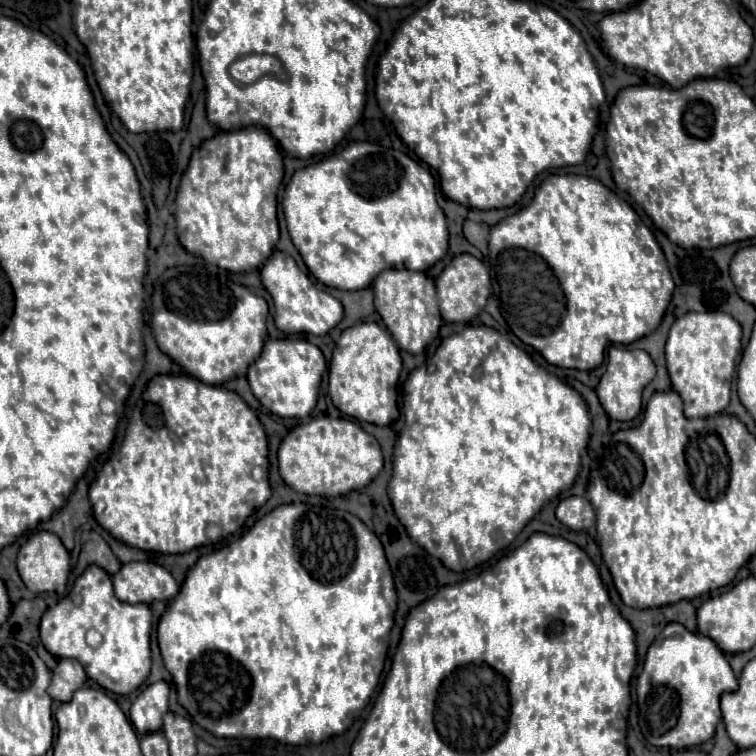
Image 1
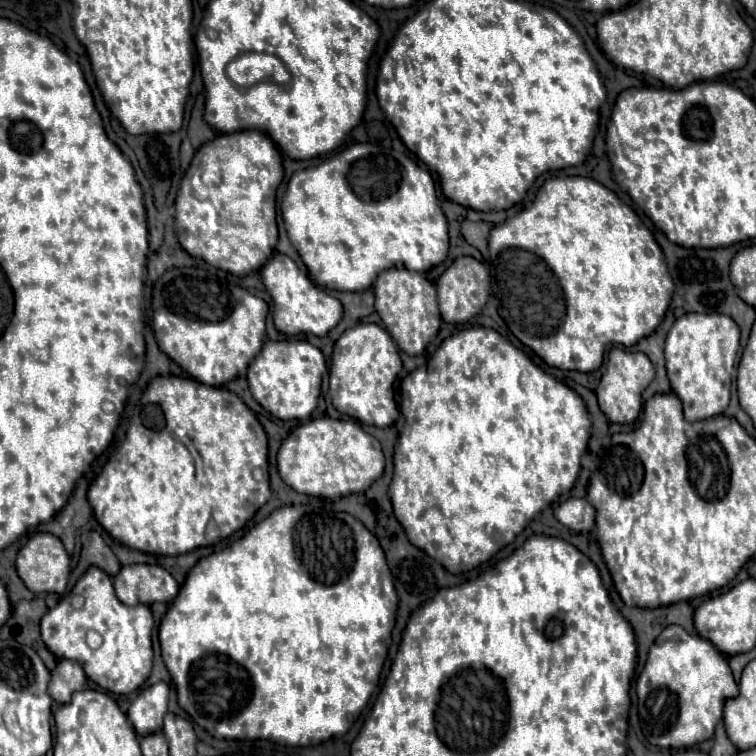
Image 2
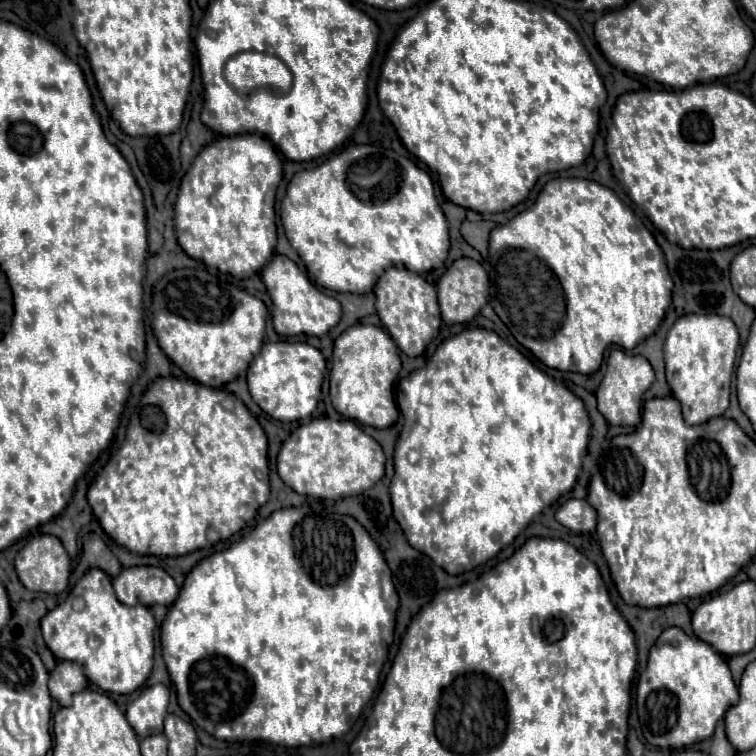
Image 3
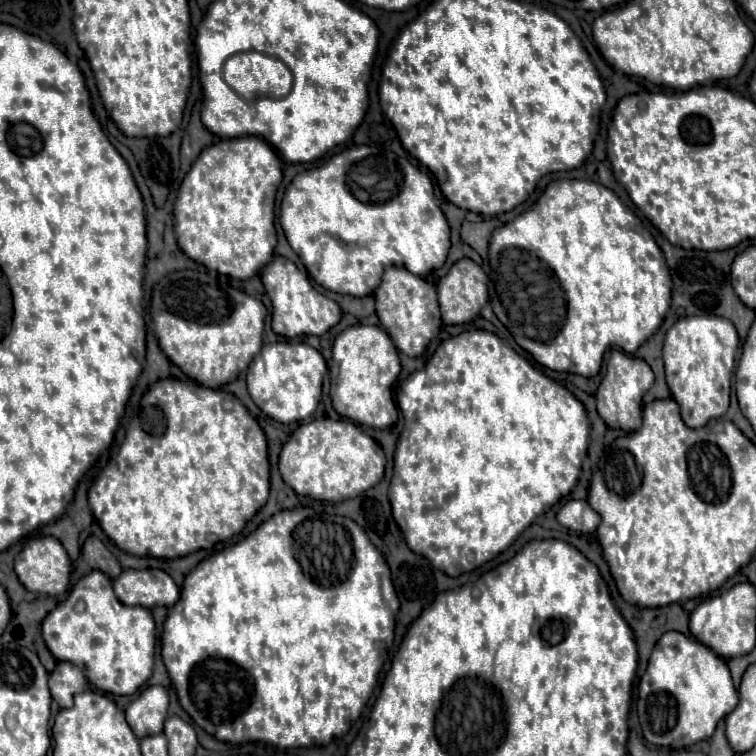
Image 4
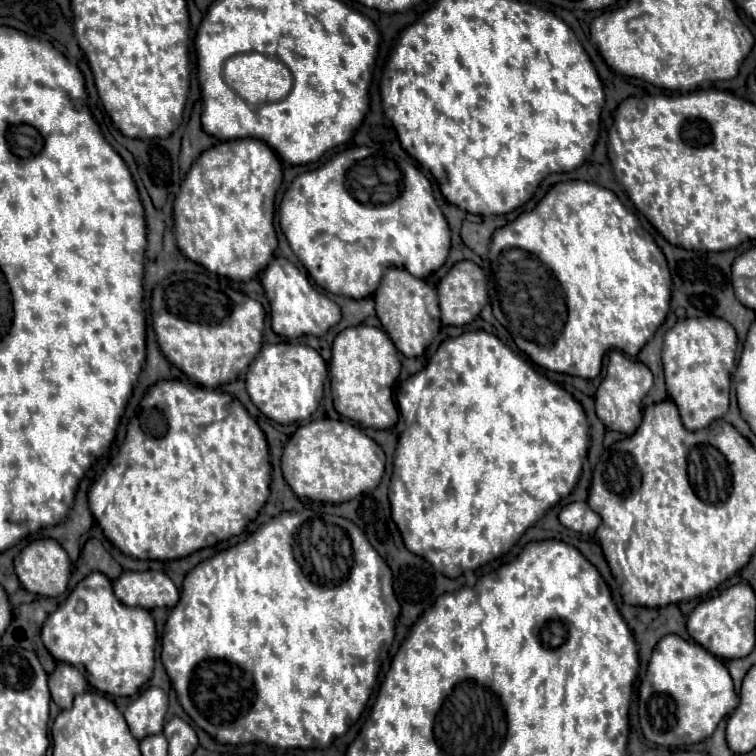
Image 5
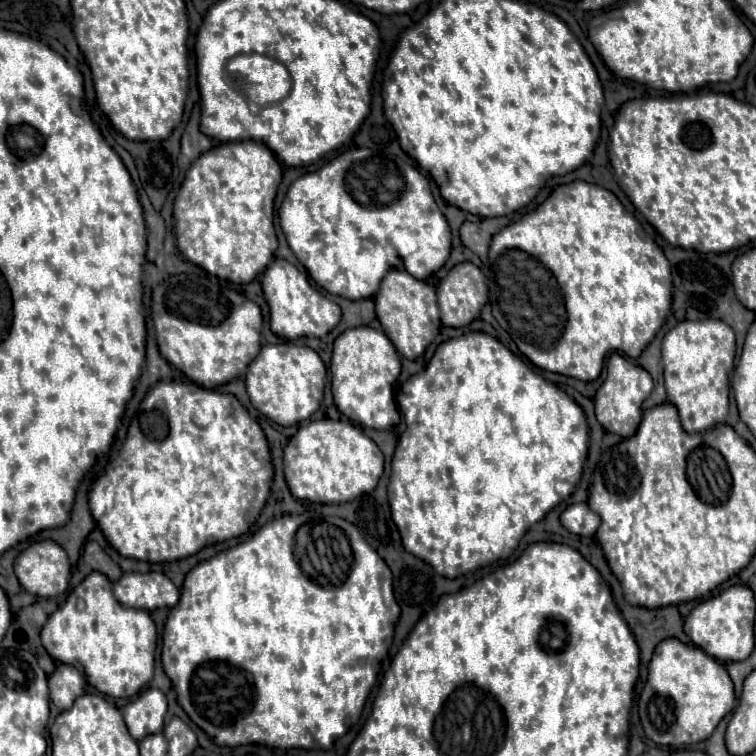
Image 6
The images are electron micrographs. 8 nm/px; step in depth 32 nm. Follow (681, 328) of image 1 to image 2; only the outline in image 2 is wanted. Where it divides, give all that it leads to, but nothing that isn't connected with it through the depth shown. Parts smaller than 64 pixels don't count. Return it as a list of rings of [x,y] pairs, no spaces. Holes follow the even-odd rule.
[[[684,314],[678,318],[666,338],[666,370],[674,394],[682,400],[684,418],[688,422],[722,414],[730,402],[732,372],[740,348],[740,328],[724,314]]]

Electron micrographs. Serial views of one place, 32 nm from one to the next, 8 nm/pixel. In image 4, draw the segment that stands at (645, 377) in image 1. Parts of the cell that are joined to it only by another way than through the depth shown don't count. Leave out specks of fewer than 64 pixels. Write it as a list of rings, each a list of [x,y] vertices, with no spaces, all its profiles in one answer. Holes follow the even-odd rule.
[[[612,350],[608,360],[608,372],[596,390],[598,414],[604,418],[604,422],[610,428],[624,428],[624,430],[640,428],[642,396],[648,392],[652,382],[654,382],[654,372],[646,360],[638,356],[630,356],[622,350]]]

